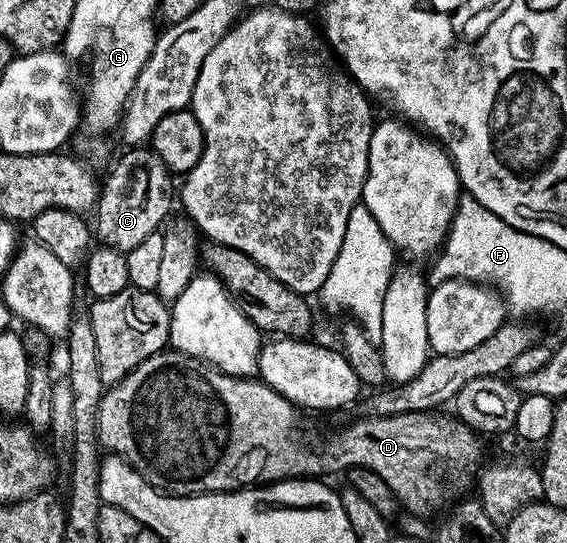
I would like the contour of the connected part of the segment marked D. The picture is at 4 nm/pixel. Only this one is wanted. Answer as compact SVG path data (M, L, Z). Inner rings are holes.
M169 347L166 348L164 351L156 353L155 355L151 355L151 359L143 359L143 363L139 363L139 367L135 367L132 371L127 374L123 380L117 385L108 386L105 390L105 394L101 397L101 402L99 403L99 411L97 412L97 440L99 442L100 448L102 450L108 451L110 454L116 455L118 457L122 457L125 462L128 463L131 467L135 469L135 471L139 471L139 475L143 475L143 479L147 479L151 485L154 485L157 489L161 490L162 493L168 493L170 495L176 495L178 497L193 497L197 493L227 493L230 492L234 488L233 480L237 477L237 468L240 467L241 464L244 463L245 460L248 459L249 456L252 455L256 449L262 449L263 452L269 456L269 473L271 476L270 478L273 479L305 479L305 478L313 478L317 479L320 478L322 475L321 473L337 473L342 469L342 471L348 471L351 469L356 469L358 467L362 469L370 469L371 471L375 471L375 475L379 475L379 479L383 479L383 483L387 483L387 487L391 487L391 491L397 496L398 502L402 506L405 505L410 514L418 514L418 515L428 515L427 513L431 512L433 508L436 507L441 492L444 491L445 485L443 482L440 481L439 478L444 475L445 469L450 469L453 473L458 473L459 476L465 477L469 473L469 469L476 470L478 466L482 464L481 461L481 441L482 438L478 436L474 430L470 429L469 426L463 425L458 423L452 416L449 417L437 417L441 415L434 415L432 412L428 413L404 413L403 415L395 415L394 417L367 417L364 419L357 419L357 422L354 425L349 425L346 429L341 429L338 433L313 433L308 437L307 434L303 433L303 429L305 427L304 423L301 422L302 414L299 412L297 406L293 405L287 399L283 399L283 395L279 395L276 391L271 388L271 386L265 384L264 381L260 379L254 379L253 377L232 377L231 374L225 373L222 369L217 369L214 365L210 365L207 361L200 361L197 357L192 357L191 355L187 355L186 353L178 353L176 349Z

